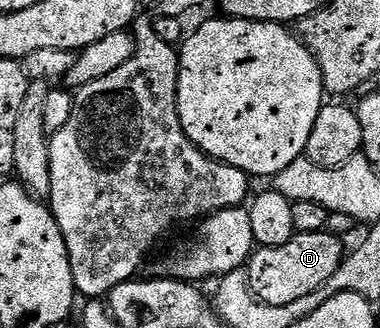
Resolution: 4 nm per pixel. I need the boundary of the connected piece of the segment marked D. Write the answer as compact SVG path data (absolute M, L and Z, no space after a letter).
M327 232L318 234L296 233L290 241L281 246L266 246L257 249L249 258L247 264L248 283L258 296L266 304L294 304L294 300L302 300L302 296L310 296L334 272L338 272L341 262L346 257L346 249L339 237Z

